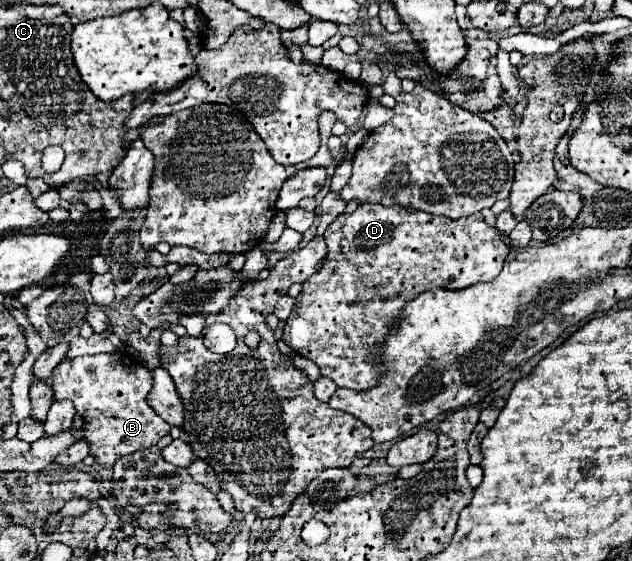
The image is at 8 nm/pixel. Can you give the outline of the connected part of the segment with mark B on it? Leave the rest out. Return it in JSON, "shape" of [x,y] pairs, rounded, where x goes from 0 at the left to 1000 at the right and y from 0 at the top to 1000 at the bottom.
{"shape":[[[195,627],[100,642],[84,660],[87,713],[112,713],[119,720],[122,742],[134,749],[131,784],[144,795],[141,809],[147,809],[153,827],[166,834],[179,834],[191,813],[245,795],[271,770],[271,759],[233,720],[239,692],[242,667]]]}

